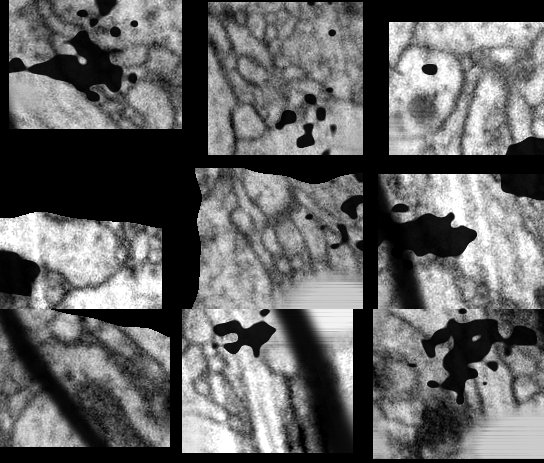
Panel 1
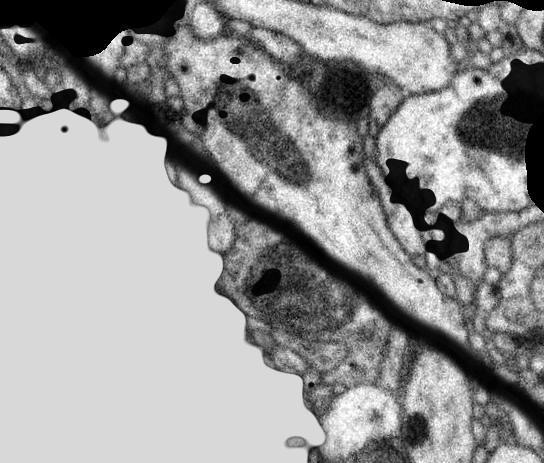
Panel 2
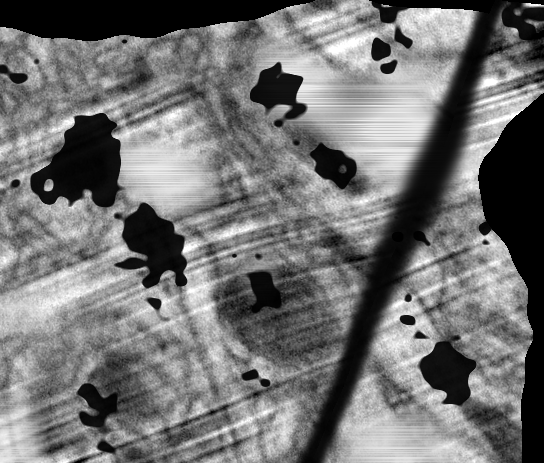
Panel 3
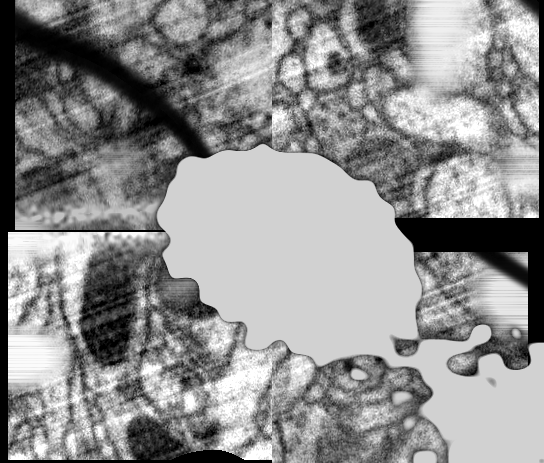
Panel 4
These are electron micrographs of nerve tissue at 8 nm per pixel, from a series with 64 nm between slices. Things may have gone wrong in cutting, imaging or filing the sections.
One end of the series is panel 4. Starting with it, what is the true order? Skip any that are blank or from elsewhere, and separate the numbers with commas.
4, 3, 1, 2

